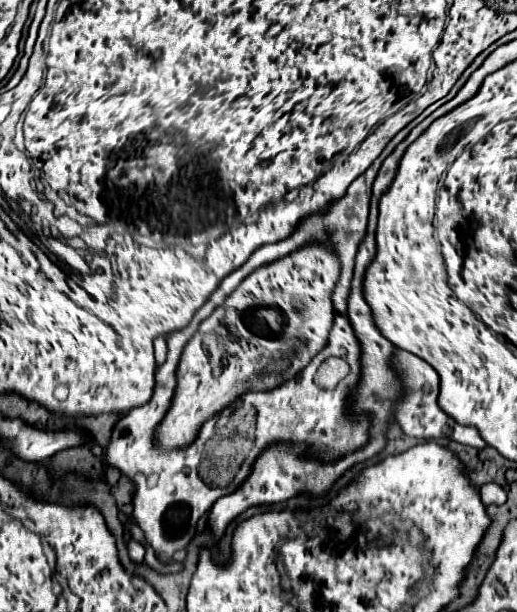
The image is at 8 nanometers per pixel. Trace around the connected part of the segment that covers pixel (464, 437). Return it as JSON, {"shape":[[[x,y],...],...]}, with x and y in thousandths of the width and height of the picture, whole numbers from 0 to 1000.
{"shape":[[[876,688],[876,721],[888,721],[888,724],[907,727],[907,730],[919,730],[919,734],[938,734],[942,730],[942,724],[934,721],[934,714],[926,714],[923,701],[888,694],[880,688]]]}

